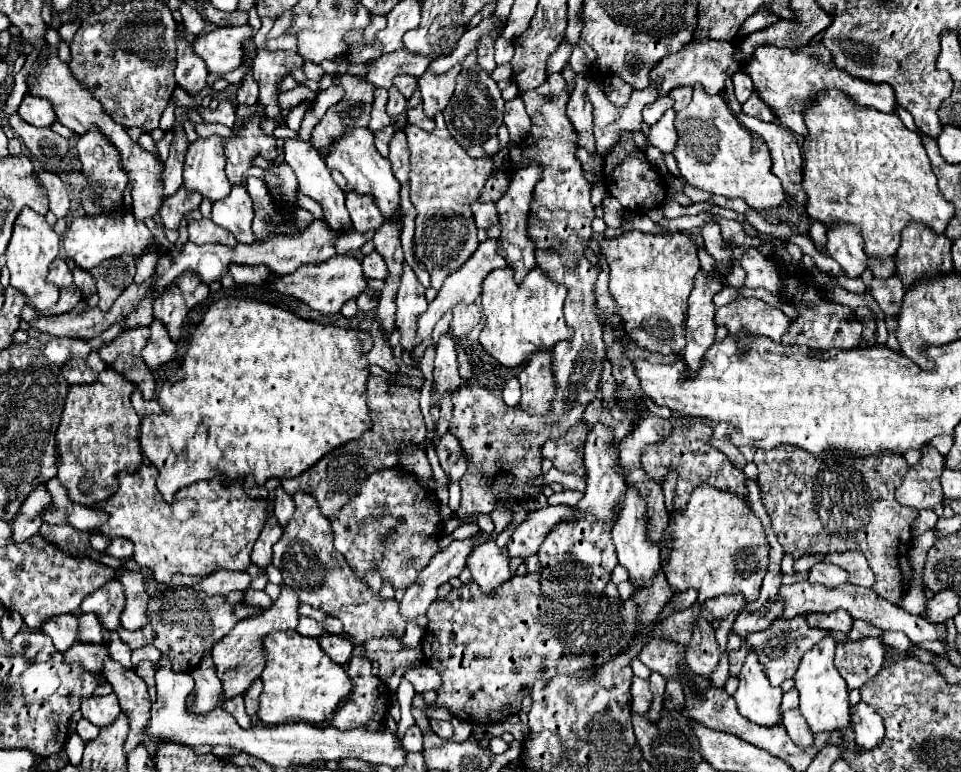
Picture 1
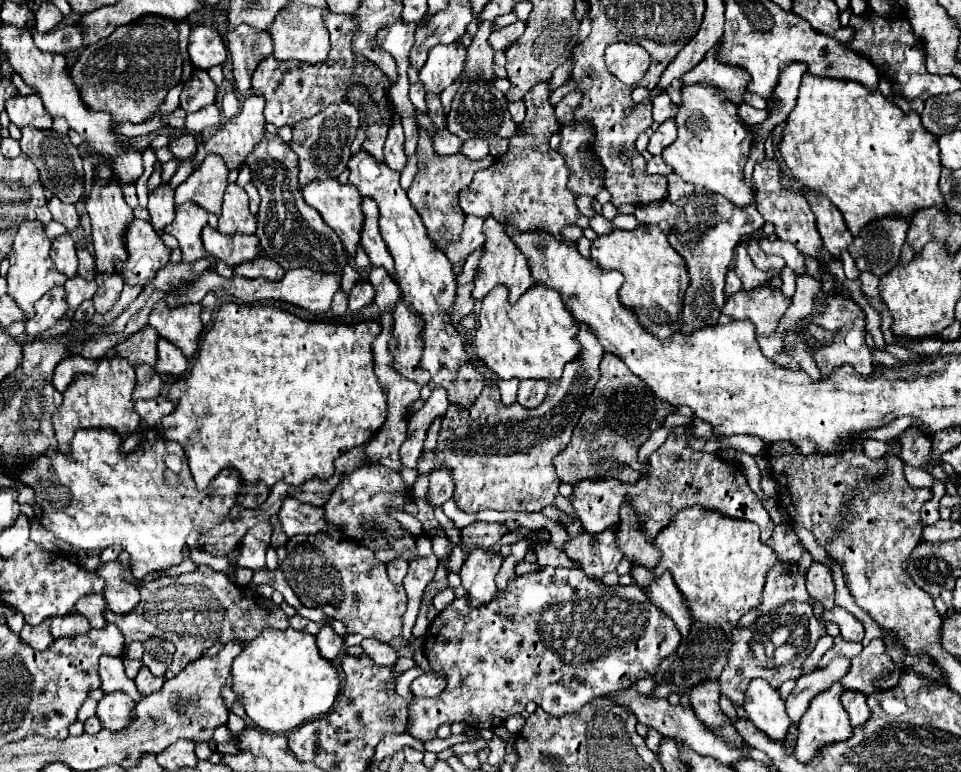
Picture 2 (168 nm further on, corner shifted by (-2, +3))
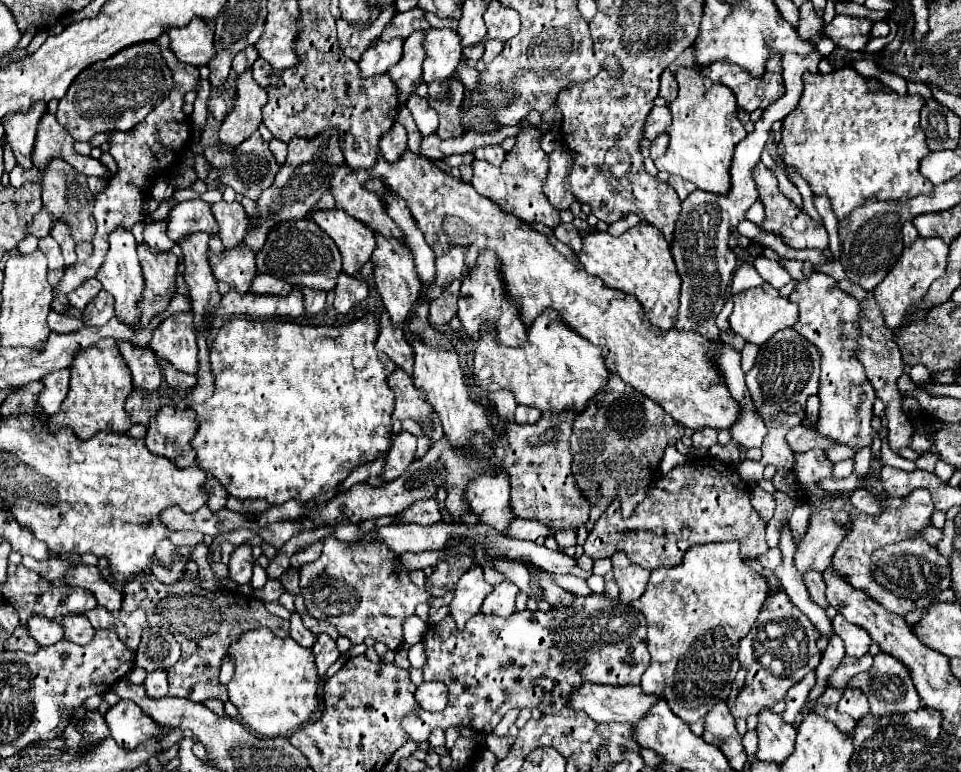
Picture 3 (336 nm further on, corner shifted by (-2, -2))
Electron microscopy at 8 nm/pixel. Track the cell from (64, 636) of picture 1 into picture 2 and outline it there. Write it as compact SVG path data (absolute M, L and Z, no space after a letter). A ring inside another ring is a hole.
M45 618L41 624L37 626L29 626L25 624L21 634L19 634L23 640L29 640L29 644L37 650L45 650L53 644L53 636L51 636L51 630L49 630L49 618Z

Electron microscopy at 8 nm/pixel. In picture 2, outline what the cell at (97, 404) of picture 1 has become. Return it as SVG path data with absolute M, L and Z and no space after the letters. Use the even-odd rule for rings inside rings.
M113 356L113 360L99 360L99 368L93 374L77 376L67 390L63 392L63 404L53 414L53 430L55 438L59 442L59 450L69 456L71 454L71 440L75 430L83 426L93 428L113 428L121 438L121 452L131 454L133 448L139 444L139 432L141 432L141 418L133 408L133 388L135 388L135 370L127 360L121 360L119 356Z

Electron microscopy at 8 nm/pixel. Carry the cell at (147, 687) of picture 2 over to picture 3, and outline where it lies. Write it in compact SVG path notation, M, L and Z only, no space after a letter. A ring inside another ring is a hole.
M153 671L145 679L145 689L149 691L149 697L165 697L169 691L167 685L167 671Z

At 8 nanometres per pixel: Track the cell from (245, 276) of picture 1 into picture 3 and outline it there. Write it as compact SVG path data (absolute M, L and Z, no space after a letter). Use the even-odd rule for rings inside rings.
M259 273L251 285L251 293L255 295L281 295L283 297L289 291L293 291L293 285L273 275L265 275L265 273Z

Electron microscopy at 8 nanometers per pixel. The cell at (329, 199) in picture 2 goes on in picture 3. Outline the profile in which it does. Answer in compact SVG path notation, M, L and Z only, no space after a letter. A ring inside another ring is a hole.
M339 209L315 211L313 221L335 241L343 257L343 271L347 275L357 275L359 269L371 261L371 255L377 247L375 233L365 229L365 225L353 221L347 213Z

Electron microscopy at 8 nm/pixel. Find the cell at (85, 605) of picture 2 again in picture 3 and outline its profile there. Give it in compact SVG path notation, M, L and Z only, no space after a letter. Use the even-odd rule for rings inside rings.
M69 615L63 621L63 639L77 643L77 645L87 645L93 639L95 629L89 625L89 619L85 615Z

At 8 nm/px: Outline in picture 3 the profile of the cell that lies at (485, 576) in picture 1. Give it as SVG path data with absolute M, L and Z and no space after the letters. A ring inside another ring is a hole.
M473 567L459 577L455 597L449 603L449 613L455 619L457 629L463 629L467 619L479 613L481 601L485 601L491 591L493 587L483 579L483 571L479 567Z

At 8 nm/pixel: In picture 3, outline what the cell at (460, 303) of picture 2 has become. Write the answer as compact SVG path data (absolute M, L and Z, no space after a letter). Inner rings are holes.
M453 281L453 283L445 289L445 293L443 293L437 301L433 301L433 303L429 305L429 323L431 323L431 325L435 325L435 327L445 325L445 323L449 323L451 317L457 315L459 285L461 285L461 281Z

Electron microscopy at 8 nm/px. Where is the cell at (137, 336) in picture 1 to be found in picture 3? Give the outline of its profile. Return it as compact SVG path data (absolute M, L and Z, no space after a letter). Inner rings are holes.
M119 341L119 351L131 369L133 389L139 389L143 393L157 391L161 385L161 367L157 363L157 357L153 357L153 351L135 347L127 341Z

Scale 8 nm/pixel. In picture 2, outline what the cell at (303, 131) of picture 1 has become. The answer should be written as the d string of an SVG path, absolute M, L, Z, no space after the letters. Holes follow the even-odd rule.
M267 134L267 138L257 144L255 152L251 152L245 164L251 168L253 184L261 196L255 236L269 258L277 260L285 270L307 266L315 272L335 272L337 268L343 268L347 258L343 256L343 244L339 236L323 222L315 208L305 204L299 192L299 158L295 150L287 142L281 142L279 136Z

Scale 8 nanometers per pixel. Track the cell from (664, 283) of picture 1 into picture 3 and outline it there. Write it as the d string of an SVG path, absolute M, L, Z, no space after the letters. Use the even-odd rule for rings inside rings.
M639 221L619 237L601 231L587 233L583 235L583 247L577 253L577 259L585 269L591 271L591 275L603 279L605 287L621 289L625 293L635 295L647 319L655 327L659 327L661 331L669 331L675 325L679 309L681 277L675 269L669 243L665 241L659 229L655 229L645 221Z

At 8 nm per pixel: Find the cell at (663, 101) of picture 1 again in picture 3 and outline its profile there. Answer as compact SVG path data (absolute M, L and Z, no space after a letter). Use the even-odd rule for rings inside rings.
M653 107L647 121L645 121L643 137L651 139L653 135L663 133L665 125L669 125L669 109L667 107Z

